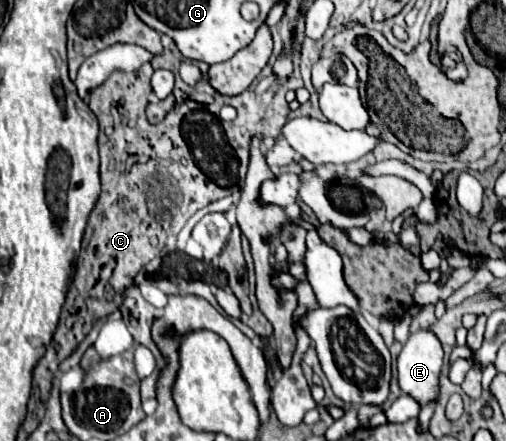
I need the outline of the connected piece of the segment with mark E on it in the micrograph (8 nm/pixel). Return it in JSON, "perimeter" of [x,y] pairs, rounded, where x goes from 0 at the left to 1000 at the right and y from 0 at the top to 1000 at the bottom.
{"perimeter":[[[830,746],[810,760],[794,800],[787,805],[787,868],[798,896],[810,896],[826,918],[866,909],[870,896],[870,837],[874,837],[874,782],[858,755]]]}

